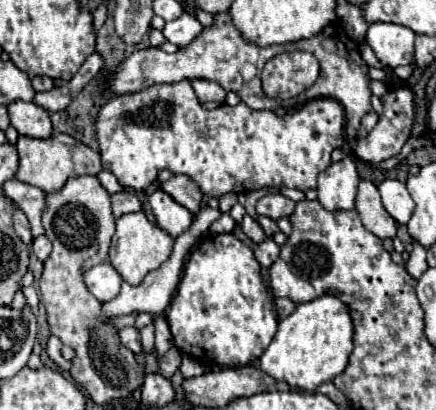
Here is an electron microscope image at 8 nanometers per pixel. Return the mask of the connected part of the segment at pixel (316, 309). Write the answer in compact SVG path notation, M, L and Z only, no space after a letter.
M323 294L311 302L299 304L291 316L279 320L269 348L259 358L259 368L275 380L285 380L291 386L313 390L341 374L351 352L353 320L349 316L349 306L333 294Z

